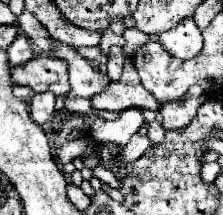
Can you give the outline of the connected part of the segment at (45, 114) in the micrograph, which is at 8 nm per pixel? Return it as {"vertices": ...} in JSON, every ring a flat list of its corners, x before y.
{"vertices":[[36,93,30,99,30,115,36,123,46,123,54,115,54,101,56,97,52,93]]}

